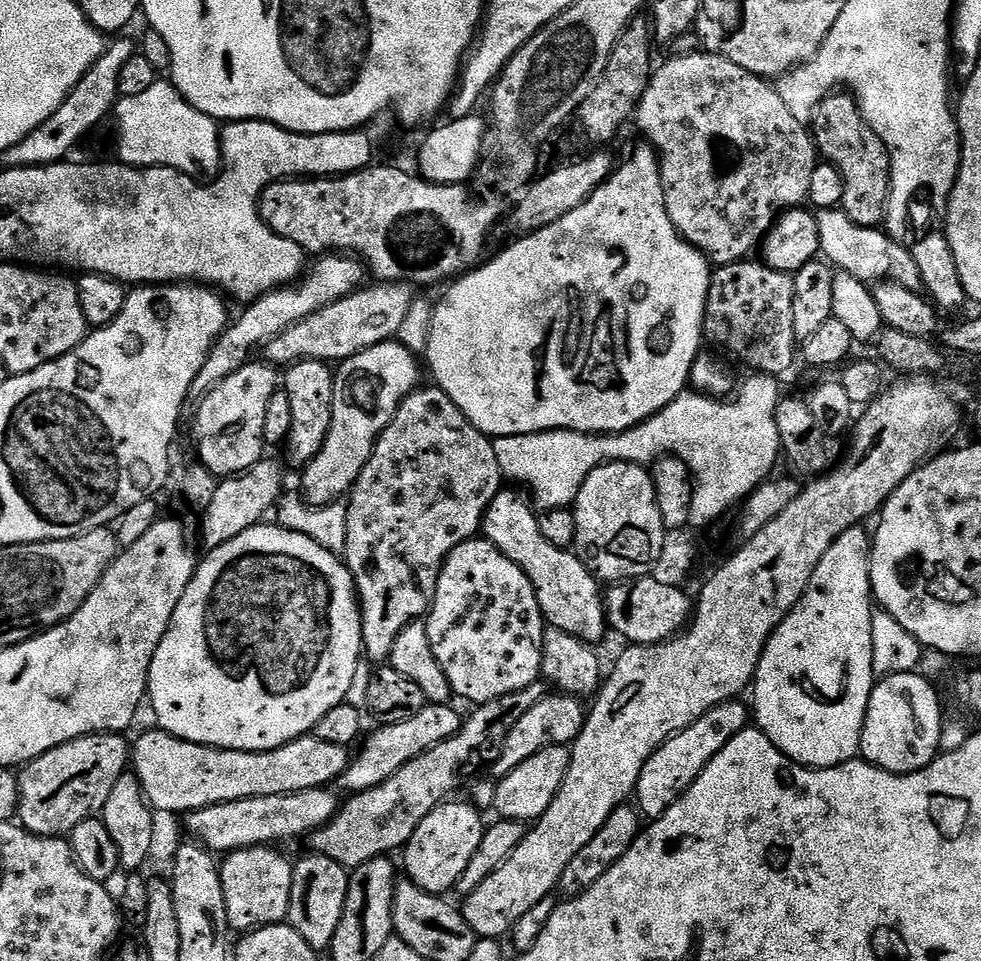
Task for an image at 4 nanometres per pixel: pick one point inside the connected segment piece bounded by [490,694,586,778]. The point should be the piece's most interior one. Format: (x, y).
(556, 722)

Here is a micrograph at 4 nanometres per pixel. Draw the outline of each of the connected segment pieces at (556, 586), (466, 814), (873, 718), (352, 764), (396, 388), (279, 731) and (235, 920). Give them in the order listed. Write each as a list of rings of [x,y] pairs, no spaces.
[[[507,490],[497,492],[484,512],[483,539],[490,541],[499,552],[504,554],[510,562],[516,564],[524,572],[534,588],[538,606],[544,615],[545,625],[574,634],[579,640],[585,640],[593,646],[599,645],[598,642],[603,638],[604,631],[607,633],[610,628],[608,615],[605,612],[602,588],[600,592],[601,581],[597,579],[592,569],[576,555],[575,551],[559,548],[550,542],[546,542],[546,538],[542,538],[542,530],[540,529],[537,513],[535,511],[532,513],[533,505],[527,499],[525,500],[516,492],[507,492]]]
[[[467,802],[452,803],[442,803],[426,814],[418,830],[414,830],[410,842],[402,849],[407,879],[417,884],[423,892],[451,893],[458,878],[462,878],[462,870],[470,866],[470,858],[474,858],[474,850],[478,850],[484,837],[486,820],[478,809]]]
[[[915,670],[894,673],[873,683],[859,750],[859,755],[868,763],[887,772],[903,774],[922,770],[936,759],[946,716],[940,713],[940,696],[927,679],[931,680]]]
[[[425,703],[424,709],[388,722],[385,728],[380,728],[368,741],[365,739],[359,745],[360,753],[353,755],[348,761],[348,769],[341,773],[338,779],[339,786],[345,788],[345,793],[355,794],[365,792],[390,778],[390,774],[398,774],[406,762],[418,758],[426,750],[438,746],[438,742],[446,742],[454,734],[458,734],[462,723],[462,716],[452,709],[451,703],[429,704]]]
[[[395,339],[387,340],[384,344],[379,344],[378,346],[370,346],[366,350],[362,350],[358,354],[351,356],[349,360],[339,361],[338,367],[335,369],[332,378],[332,421],[330,422],[330,428],[328,430],[328,437],[326,438],[324,445],[322,446],[319,453],[313,456],[307,464],[303,465],[302,472],[304,472],[304,477],[301,478],[300,484],[304,487],[303,499],[307,501],[309,505],[313,507],[323,507],[328,506],[333,503],[332,500],[335,496],[343,497],[345,493],[349,491],[353,481],[356,480],[357,473],[360,472],[365,460],[368,459],[368,453],[372,451],[372,445],[376,443],[376,439],[379,438],[380,433],[383,432],[384,427],[388,425],[389,421],[392,420],[393,414],[395,414],[398,406],[404,400],[404,397],[410,395],[412,392],[416,391],[418,385],[421,383],[420,380],[420,368],[416,365],[417,357],[408,349],[406,346],[402,346]]]
[[[261,522],[255,524],[254,527],[246,529],[242,534],[238,534],[234,538],[230,538],[230,542],[226,542],[222,546],[211,549],[207,553],[205,560],[201,559],[196,566],[196,573],[192,575],[192,581],[186,586],[186,590],[182,594],[182,598],[178,602],[178,606],[172,615],[170,626],[166,630],[166,634],[162,638],[162,642],[158,646],[158,650],[154,654],[154,658],[150,662],[150,674],[148,675],[148,690],[146,693],[147,703],[152,703],[152,712],[156,715],[159,731],[169,732],[172,736],[177,736],[183,740],[189,740],[195,744],[205,744],[211,748],[229,748],[230,750],[242,750],[243,752],[265,752],[266,750],[274,750],[278,746],[282,746],[291,740],[297,740],[300,736],[309,735],[315,729],[318,718],[322,718],[322,714],[334,710],[334,706],[345,703],[350,690],[350,682],[354,682],[354,670],[362,663],[362,653],[364,643],[362,642],[362,622],[360,621],[360,601],[356,595],[356,584],[352,580],[352,575],[347,564],[333,549],[323,548],[321,544],[301,532],[294,532],[289,528],[281,526],[279,523]]]
[[[272,846],[237,848],[227,853],[220,864],[220,877],[226,898],[226,914],[229,929],[247,934],[272,924],[282,924],[290,910],[290,886],[292,885],[293,861],[287,860]]]

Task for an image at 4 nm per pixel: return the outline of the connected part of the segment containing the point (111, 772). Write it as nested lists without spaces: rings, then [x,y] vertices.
[[[96,732],[93,736],[79,736],[62,746],[54,746],[54,750],[46,750],[29,764],[23,765],[19,773],[20,806],[18,820],[23,828],[36,836],[53,838],[67,837],[78,826],[78,822],[91,820],[103,813],[106,798],[110,798],[110,790],[114,790],[114,782],[125,775],[130,764],[130,740],[119,732]]]

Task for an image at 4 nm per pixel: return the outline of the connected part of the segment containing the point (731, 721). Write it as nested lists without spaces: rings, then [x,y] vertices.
[[[735,699],[714,706],[714,710],[702,714],[702,718],[698,718],[698,722],[694,722],[677,736],[670,737],[649,758],[646,766],[642,766],[642,774],[636,783],[634,800],[637,800],[635,803],[638,805],[639,811],[649,821],[654,821],[662,814],[666,814],[666,810],[670,810],[670,806],[674,806],[674,802],[678,802],[678,798],[682,798],[682,794],[698,778],[698,774],[702,774],[702,770],[706,770],[708,763],[720,753],[722,746],[726,746],[730,742],[730,738],[738,735],[743,728],[749,727],[749,705],[740,703],[744,702]]]

